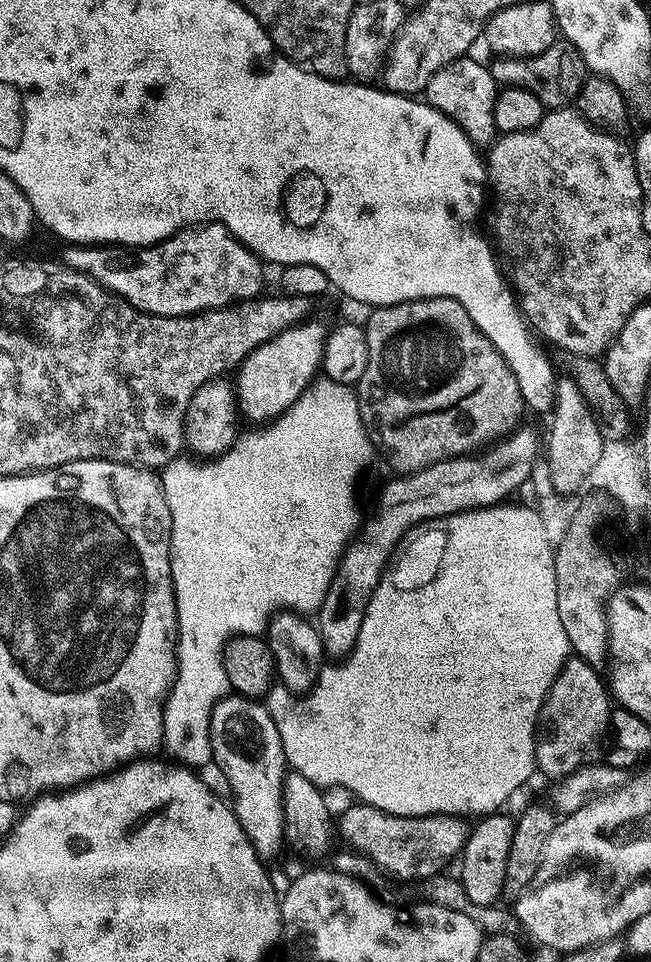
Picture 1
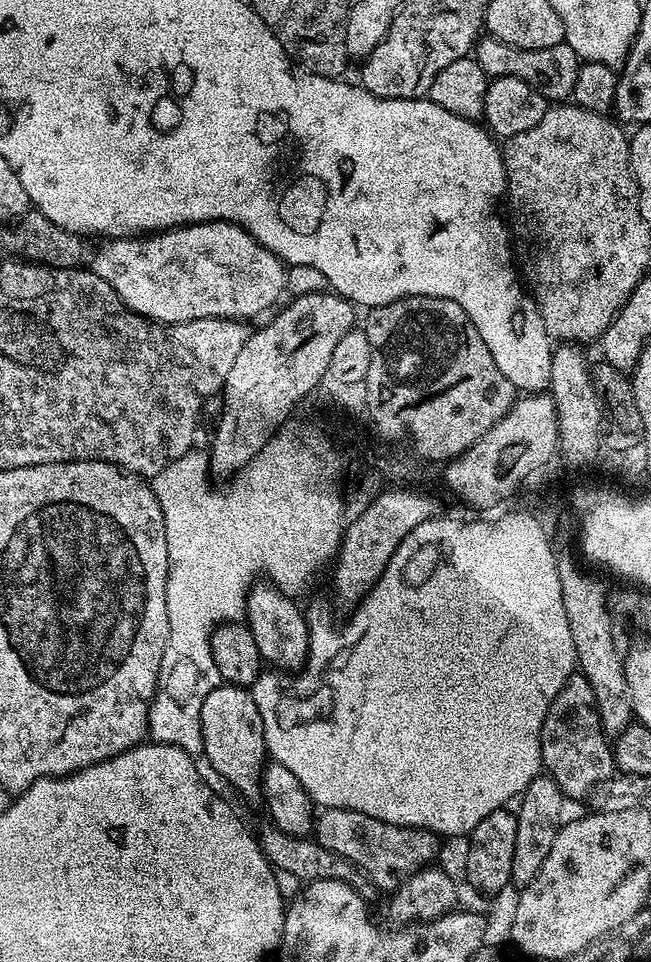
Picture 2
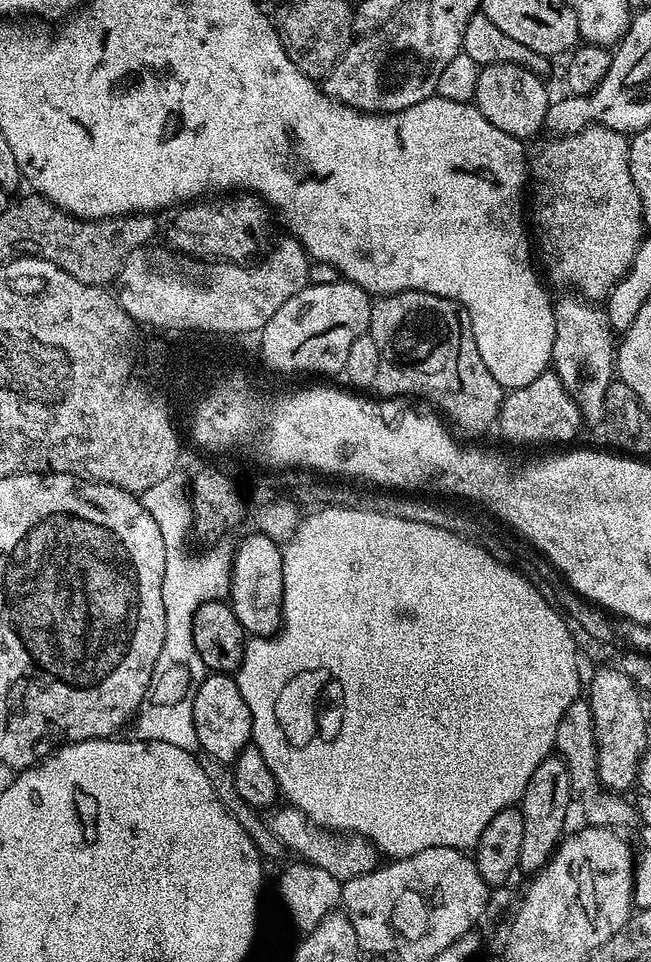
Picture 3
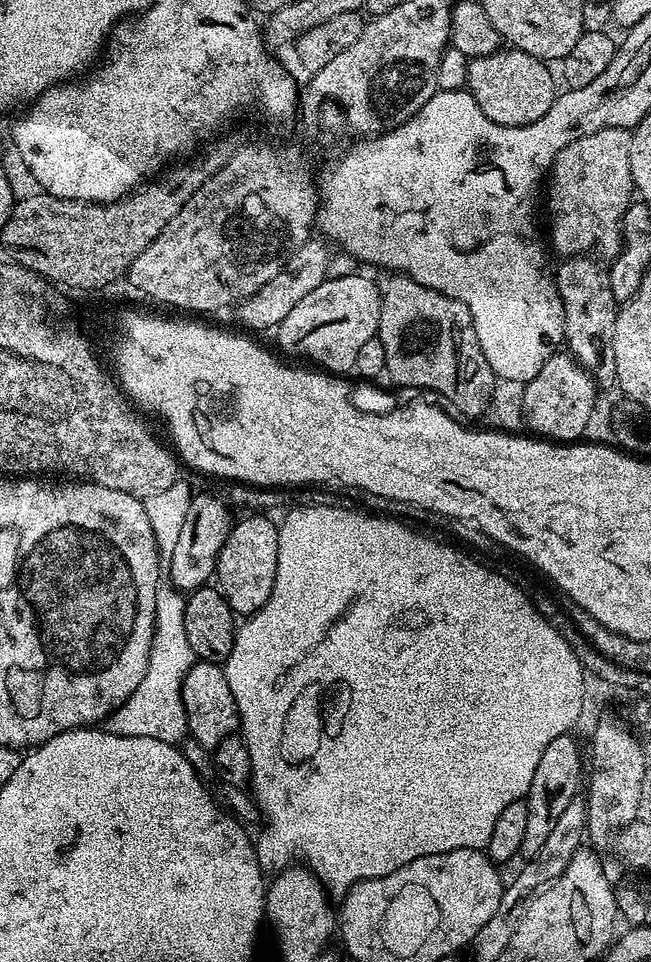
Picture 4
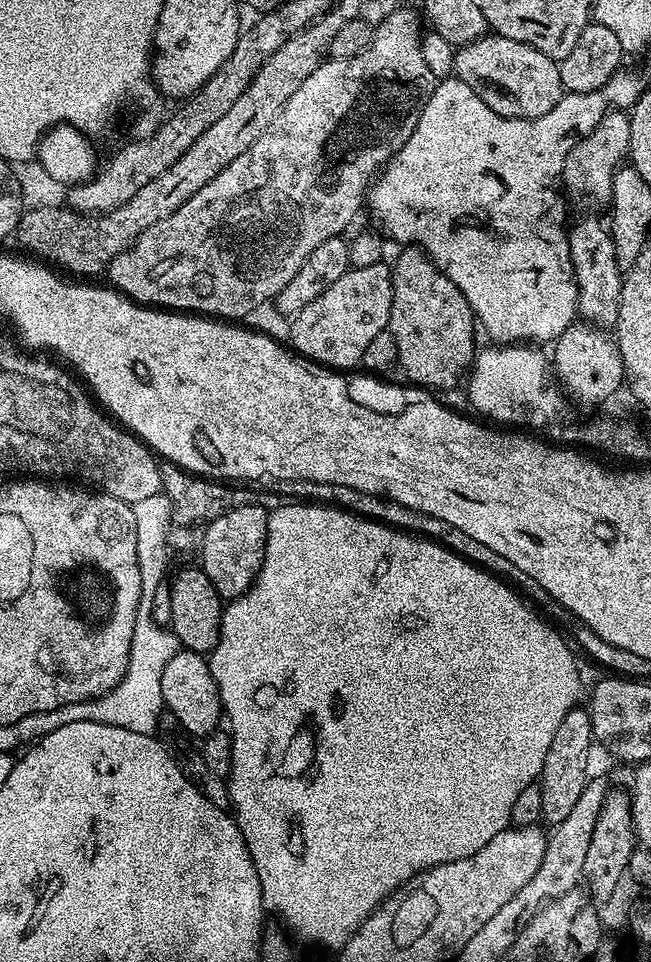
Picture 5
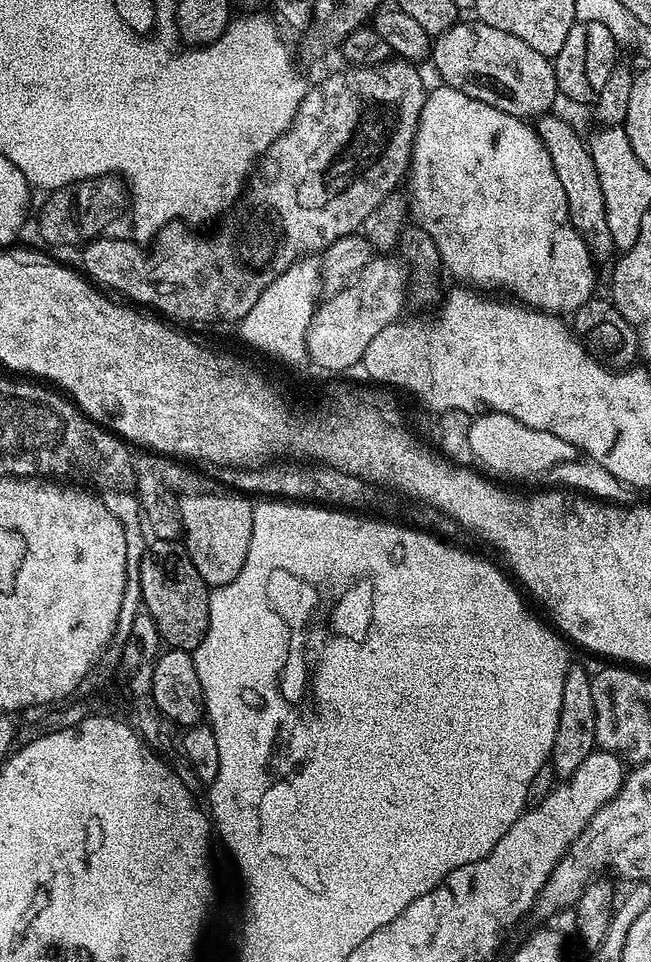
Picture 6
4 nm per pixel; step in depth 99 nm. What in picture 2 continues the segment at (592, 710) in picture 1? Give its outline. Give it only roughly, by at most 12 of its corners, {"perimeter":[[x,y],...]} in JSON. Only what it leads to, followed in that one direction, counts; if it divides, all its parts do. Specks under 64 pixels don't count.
{"perimeter":[[571,676],[542,722],[540,763],[569,801],[614,776],[594,690]]}

